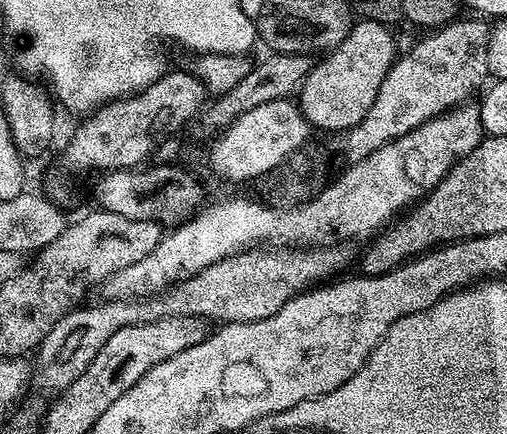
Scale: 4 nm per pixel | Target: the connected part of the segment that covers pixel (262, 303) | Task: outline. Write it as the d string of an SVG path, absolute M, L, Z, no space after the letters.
M334 242L319 248L246 248L236 256L199 270L156 298L111 300L101 302L98 308L76 307L59 318L59 322L55 322L53 329L42 338L39 345L41 357L37 364L35 360L36 383L38 380L43 387L54 388L57 394L64 392L79 374L83 374L83 370L87 370L95 354L103 350L107 338L128 324L146 324L170 316L203 316L231 324L271 318L287 301L341 274L336 272L343 271L352 260L354 263L355 252L353 256L349 247L348 243Z

